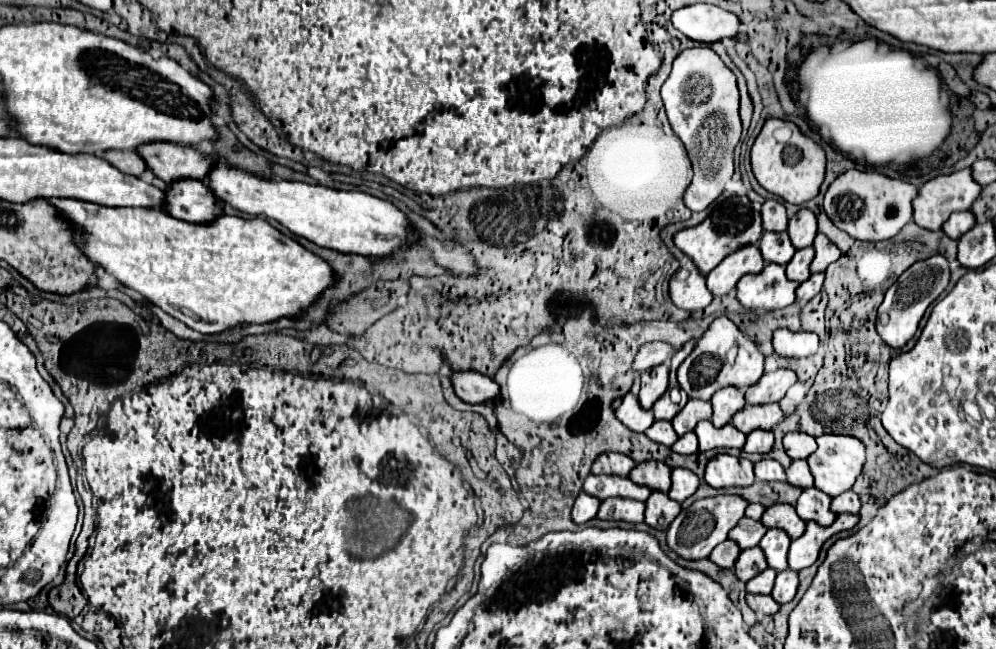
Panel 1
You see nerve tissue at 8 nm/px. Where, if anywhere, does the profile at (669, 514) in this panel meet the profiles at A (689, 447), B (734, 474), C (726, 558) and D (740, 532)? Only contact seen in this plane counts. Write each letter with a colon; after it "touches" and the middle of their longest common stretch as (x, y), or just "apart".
A: apart
B: apart
C: apart
D: apart

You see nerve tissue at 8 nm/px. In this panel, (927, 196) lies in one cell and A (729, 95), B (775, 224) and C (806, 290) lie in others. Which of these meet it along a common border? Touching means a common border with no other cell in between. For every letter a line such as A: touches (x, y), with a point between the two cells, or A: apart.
A: apart
B: apart
C: apart

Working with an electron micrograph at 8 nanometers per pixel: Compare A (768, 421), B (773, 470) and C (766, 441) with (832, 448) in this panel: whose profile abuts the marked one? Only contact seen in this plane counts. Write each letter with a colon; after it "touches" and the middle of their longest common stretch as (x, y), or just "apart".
A: apart
B: apart
C: apart

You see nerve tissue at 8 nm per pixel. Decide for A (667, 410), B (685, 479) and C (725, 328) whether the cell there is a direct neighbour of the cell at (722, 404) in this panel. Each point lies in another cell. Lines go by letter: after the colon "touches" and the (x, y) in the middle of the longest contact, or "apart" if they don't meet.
A: apart
B: apart
C: touches (726, 387)

